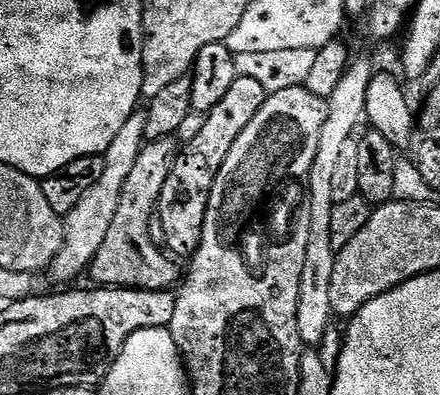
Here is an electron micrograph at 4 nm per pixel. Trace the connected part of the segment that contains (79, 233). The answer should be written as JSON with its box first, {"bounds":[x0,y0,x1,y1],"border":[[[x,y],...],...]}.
{"bounds":[50,111,146,281],"border":[[[137,111],[126,119],[126,124],[114,135],[114,143],[103,153],[104,166],[102,176],[98,183],[82,195],[78,207],[70,211],[64,222],[64,248],[58,251],[58,255],[52,260],[50,274],[56,281],[72,281],[80,272],[87,270],[96,258],[98,247],[102,247],[102,239],[106,239],[106,231],[110,231],[110,219],[114,219],[118,211],[118,199],[122,195],[122,187],[126,184],[126,178],[130,176],[130,170],[138,160],[138,155],[146,144],[144,132],[146,131],[146,119],[143,112]]]}

